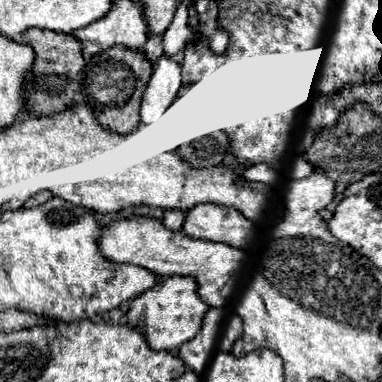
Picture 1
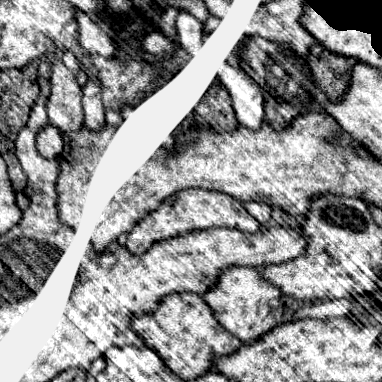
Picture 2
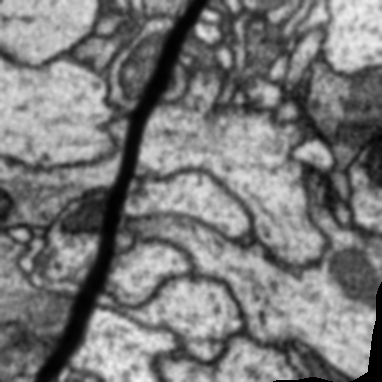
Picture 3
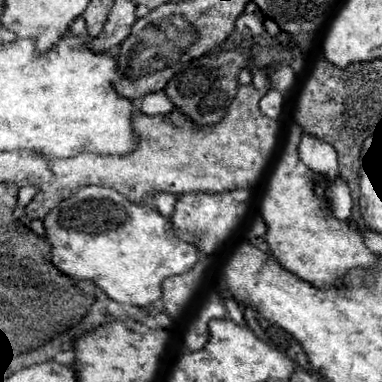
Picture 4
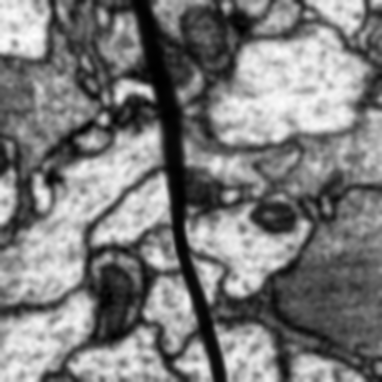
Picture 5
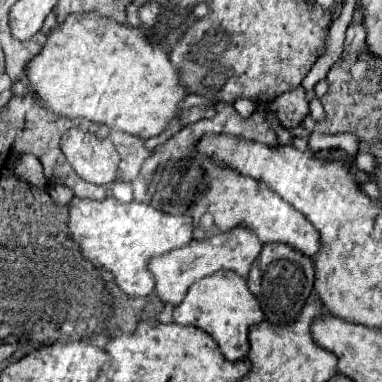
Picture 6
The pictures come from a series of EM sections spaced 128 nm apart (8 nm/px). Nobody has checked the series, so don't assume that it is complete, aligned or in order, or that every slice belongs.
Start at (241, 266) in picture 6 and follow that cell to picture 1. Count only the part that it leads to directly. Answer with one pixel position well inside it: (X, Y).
(170, 313)

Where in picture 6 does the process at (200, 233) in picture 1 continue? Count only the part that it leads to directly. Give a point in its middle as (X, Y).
(177, 180)

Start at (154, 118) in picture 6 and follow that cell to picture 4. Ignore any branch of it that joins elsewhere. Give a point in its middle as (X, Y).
(61, 104)

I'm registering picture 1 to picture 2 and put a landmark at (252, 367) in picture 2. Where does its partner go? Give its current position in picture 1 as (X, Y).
(168, 366)

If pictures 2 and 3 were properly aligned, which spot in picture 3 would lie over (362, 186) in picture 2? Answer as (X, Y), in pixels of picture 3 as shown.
(56, 189)

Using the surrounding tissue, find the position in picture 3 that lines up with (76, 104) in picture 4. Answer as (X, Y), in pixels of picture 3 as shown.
(82, 107)

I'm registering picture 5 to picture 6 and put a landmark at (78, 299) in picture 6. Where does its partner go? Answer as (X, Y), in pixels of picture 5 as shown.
(283, 304)

